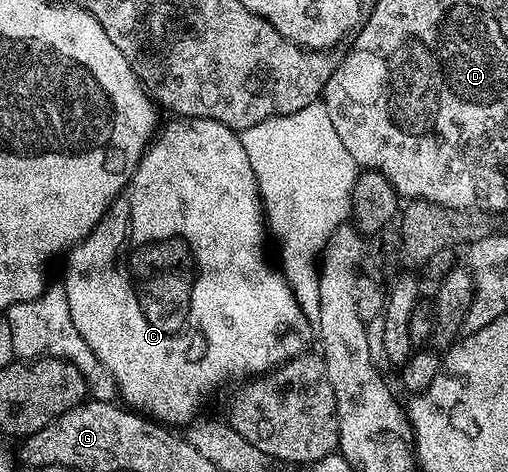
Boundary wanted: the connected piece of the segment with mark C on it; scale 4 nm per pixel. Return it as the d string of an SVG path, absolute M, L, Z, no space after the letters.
M179 118L171 121L175 122L169 123L164 130L162 127L148 142L133 176L127 181L125 189L115 197L115 202L106 216L95 225L87 238L67 251L67 263L63 266L61 285L65 288L69 316L73 316L77 332L81 332L86 344L89 344L89 348L96 354L97 360L114 376L118 397L130 409L150 416L160 423L187 424L200 413L198 410L206 404L207 397L226 378L250 380L304 353L308 349L307 341L310 338L312 341L313 327L306 322L305 312L301 312L301 304L297 304L287 282L283 281L282 273L276 269L273 262L271 267L271 262L267 259L269 231L263 216L263 203L259 200L257 180L253 176L253 164L249 164L249 156L245 156L242 137L217 120Z

